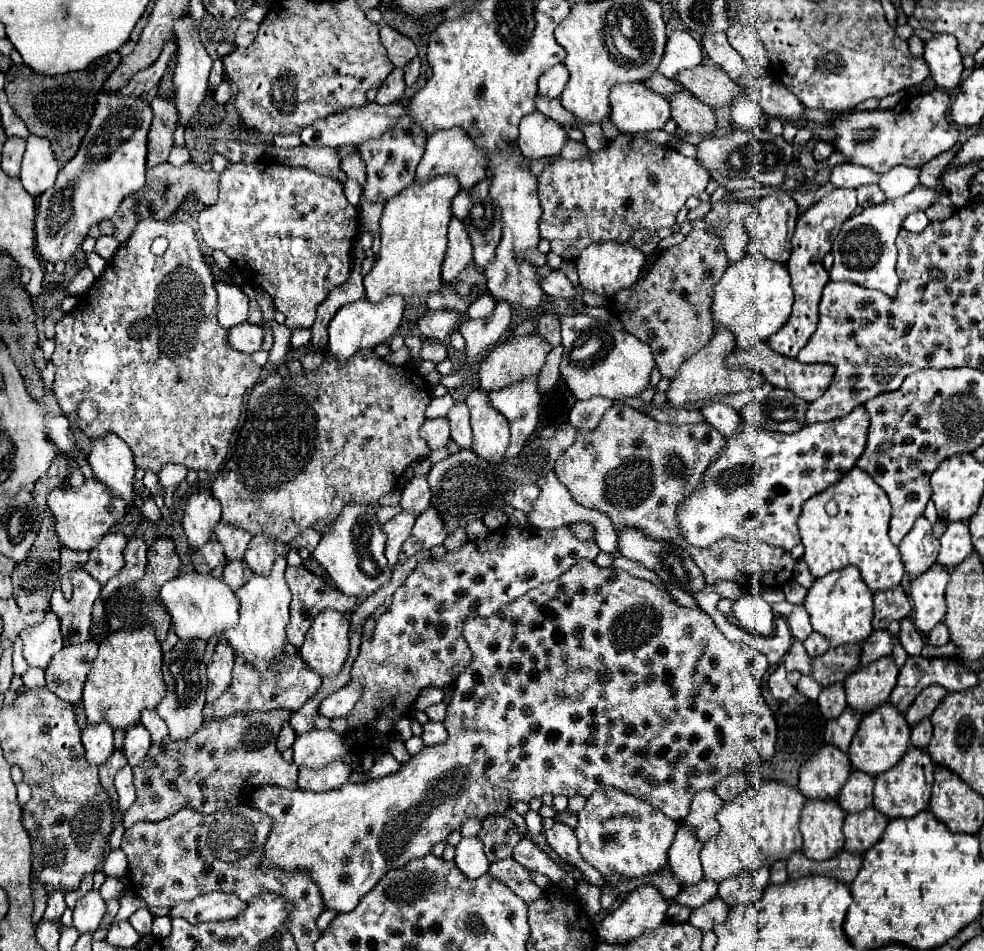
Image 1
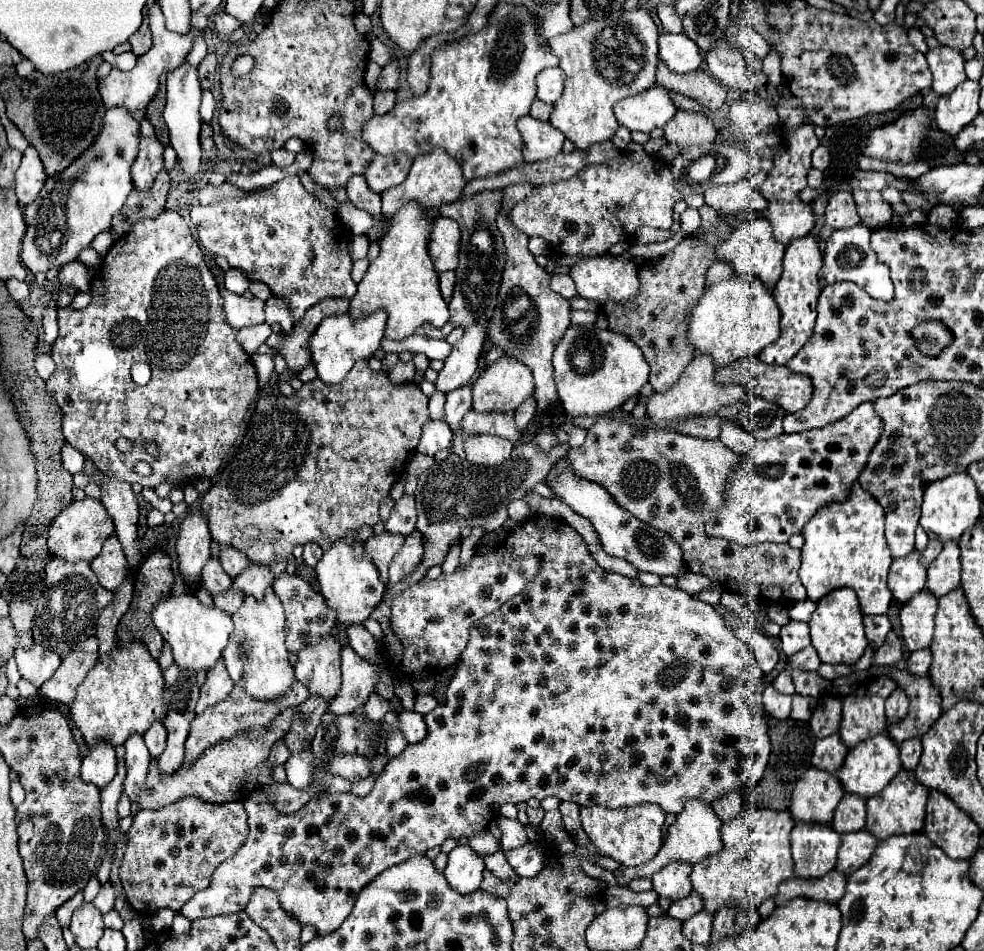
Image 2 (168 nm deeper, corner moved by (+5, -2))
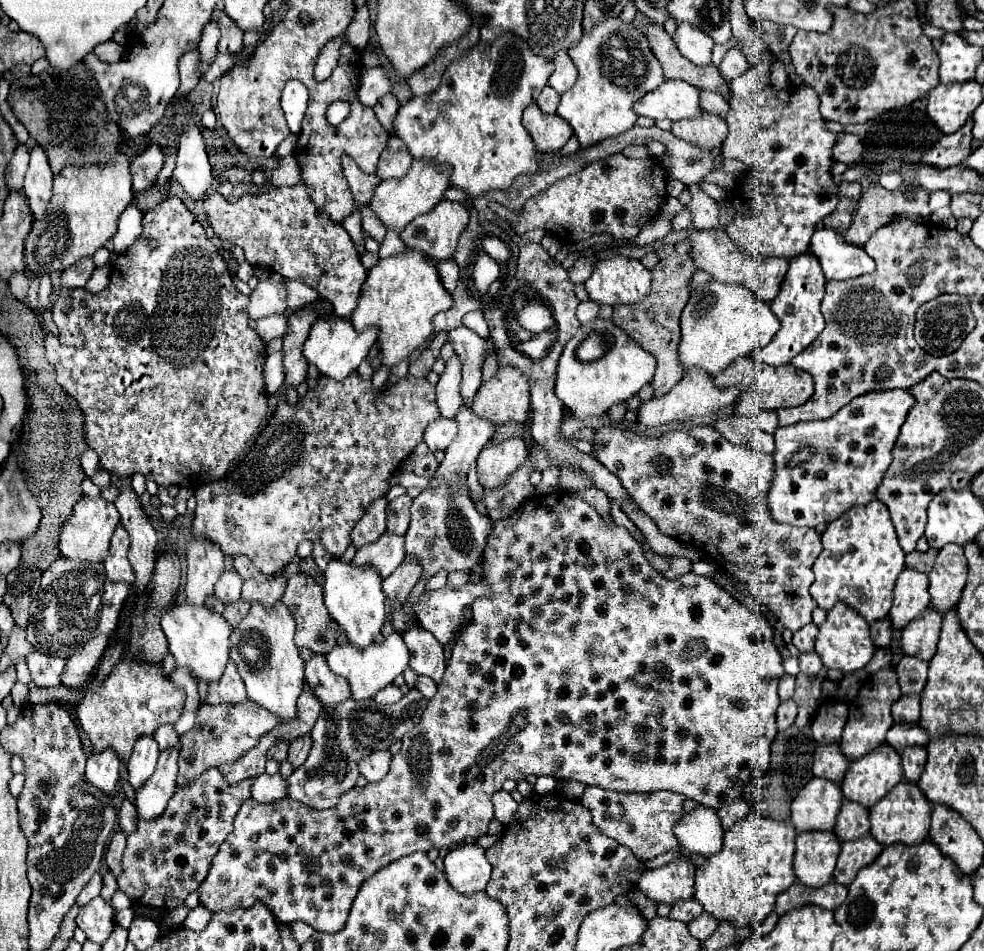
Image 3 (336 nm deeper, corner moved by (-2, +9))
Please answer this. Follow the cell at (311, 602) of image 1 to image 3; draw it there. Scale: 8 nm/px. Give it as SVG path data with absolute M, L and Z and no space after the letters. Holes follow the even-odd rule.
M297 572L293 576L289 576L285 594L283 594L283 604L293 612L295 618L295 644L299 648L309 648L311 652L319 652L319 654L327 654L335 644L337 644L337 636L331 630L331 622L333 618L329 616L325 604L323 604L323 588L307 574Z

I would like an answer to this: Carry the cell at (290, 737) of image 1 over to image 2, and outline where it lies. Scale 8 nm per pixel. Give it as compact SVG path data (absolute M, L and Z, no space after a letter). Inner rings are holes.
M278 741L278 743L274 743L274 747L272 747L272 751L270 751L268 765L272 765L272 767L276 767L276 765L284 765L284 763L288 761L288 757L290 757L290 751L284 747L282 741Z

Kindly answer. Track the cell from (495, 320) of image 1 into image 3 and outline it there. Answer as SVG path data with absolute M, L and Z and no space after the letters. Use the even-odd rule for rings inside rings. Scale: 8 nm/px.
M455 354L445 364L445 372L437 382L437 404L439 404L441 416L445 418L453 418L457 410L465 406L465 400L459 394L459 382L461 382L461 360Z

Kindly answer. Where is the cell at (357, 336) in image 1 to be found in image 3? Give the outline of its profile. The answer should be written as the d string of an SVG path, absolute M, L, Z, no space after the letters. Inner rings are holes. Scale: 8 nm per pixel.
M327 316L327 318L319 318L311 326L311 334L309 334L307 342L303 344L303 354L309 362L313 362L319 368L321 374L325 374L333 380L343 380L353 370L357 370L357 366L369 354L369 350L375 342L377 342L377 328L375 326L369 326L359 334L349 320L337 318L337 316Z

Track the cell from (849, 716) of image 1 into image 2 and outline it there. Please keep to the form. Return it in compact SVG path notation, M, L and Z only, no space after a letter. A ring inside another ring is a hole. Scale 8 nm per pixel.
M830 735L828 739L818 739L812 753L812 767L836 775L836 771L844 763L846 753L848 749L844 747L844 743L840 743L838 735Z

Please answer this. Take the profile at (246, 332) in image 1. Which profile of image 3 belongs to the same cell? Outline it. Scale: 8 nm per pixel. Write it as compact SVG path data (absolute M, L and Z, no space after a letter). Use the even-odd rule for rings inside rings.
M273 314L267 318L259 318L255 322L255 330L261 336L263 342L269 342L273 338L281 338L287 330L287 318L283 314Z

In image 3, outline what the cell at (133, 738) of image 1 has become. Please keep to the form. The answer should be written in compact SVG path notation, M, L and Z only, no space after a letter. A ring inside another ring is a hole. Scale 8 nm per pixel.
M145 734L135 742L135 748L129 758L129 782L135 790L139 790L155 772L155 764L159 758L159 748L153 736Z

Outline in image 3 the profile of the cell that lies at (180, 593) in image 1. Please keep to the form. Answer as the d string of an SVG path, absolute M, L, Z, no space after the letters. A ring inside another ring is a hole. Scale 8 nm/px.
M175 604L161 616L161 628L169 640L169 652L175 656L177 666L185 666L193 672L197 680L217 682L223 674L223 668L229 660L229 636L231 624L227 620L209 610L209 608L195 608L195 604Z

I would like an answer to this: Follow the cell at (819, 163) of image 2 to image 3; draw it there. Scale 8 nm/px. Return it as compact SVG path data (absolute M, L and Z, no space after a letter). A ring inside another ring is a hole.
M839 132L837 134L837 140L835 140L835 148L831 148L833 152L833 158L837 162L843 162L843 164L853 164L861 158L863 154L863 142L855 136L855 134L849 134L849 132Z

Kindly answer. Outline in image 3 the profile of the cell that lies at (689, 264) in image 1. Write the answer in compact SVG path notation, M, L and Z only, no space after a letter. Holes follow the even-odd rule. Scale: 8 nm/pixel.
M681 240L679 244L675 244L673 254L659 260L651 272L653 284L645 300L637 304L615 306L613 322L615 326L623 328L643 350L657 358L657 368L651 384L655 388L655 396L663 396L683 378L683 368L679 368L679 316L691 296L691 276L695 272L695 266L691 264L691 246L685 240Z

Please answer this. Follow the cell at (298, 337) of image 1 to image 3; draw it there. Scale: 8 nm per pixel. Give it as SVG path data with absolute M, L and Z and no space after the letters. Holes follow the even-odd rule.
M283 280L283 284L287 286L287 306L291 310L299 310L319 298L317 290L309 288L307 284L303 284L299 280Z

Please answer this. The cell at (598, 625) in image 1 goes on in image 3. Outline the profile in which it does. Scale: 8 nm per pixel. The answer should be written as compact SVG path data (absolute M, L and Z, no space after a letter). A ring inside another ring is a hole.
M571 492L533 496L531 500L527 500L527 504L523 504L523 508L519 508L519 512L495 522L495 528L483 552L483 578L489 582L493 598L473 602L471 620L459 632L453 644L453 654L445 676L439 682L439 690L429 700L421 722L415 724L415 728L401 738L401 752L393 756L387 776L375 784L367 784L365 788L351 788L341 796L339 804L329 810L307 808L305 804L299 804L291 798L271 804L259 804L253 798L245 800L235 818L231 836L227 836L227 840L221 844L207 878L197 888L201 906L211 912L219 912L233 910L237 906L249 908L251 904L261 900L275 912L275 918L279 922L287 924L287 920L295 920L307 922L319 932L339 932L347 922L349 908L357 896L359 886L379 868L417 850L427 852L429 848L445 848L463 842L467 836L479 838L487 834L487 824L493 818L491 798L503 788L505 780L519 782L533 774L551 776L555 780L575 780L587 786L599 786L623 794L669 790L683 794L685 798L695 800L703 806L721 808L741 796L743 786L755 772L763 772L769 768L771 742L777 734L777 682L779 676L785 674L781 656L773 644L773 632L767 618L749 612L713 580L697 576L693 572L677 580L667 580L663 574L651 568L651 564L643 556L643 550L625 528L619 528L613 522L607 524L593 506Z

